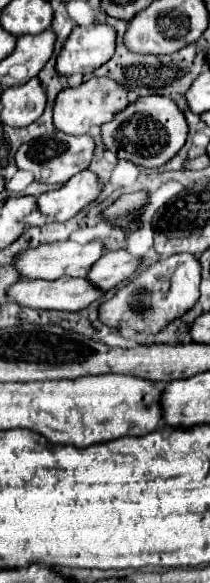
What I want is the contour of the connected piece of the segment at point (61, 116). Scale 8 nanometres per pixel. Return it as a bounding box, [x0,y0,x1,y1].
[52,77,130,135]

